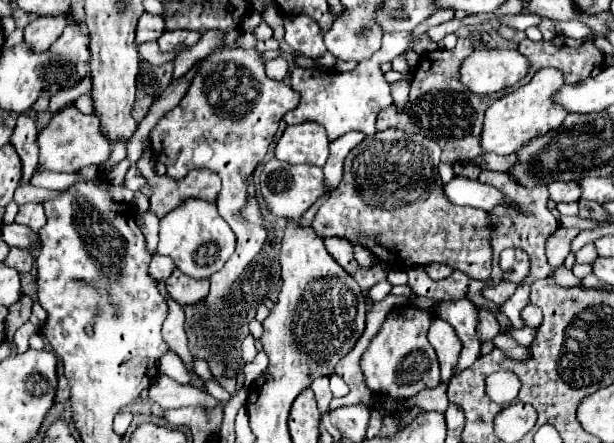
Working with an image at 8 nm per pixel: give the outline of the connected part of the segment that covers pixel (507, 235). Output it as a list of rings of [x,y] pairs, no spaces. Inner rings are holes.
[[[483,170],[483,172],[479,174],[479,182],[495,186],[497,190],[501,190],[501,194],[503,194],[503,198],[505,198],[505,204],[495,206],[495,208],[489,212],[491,220],[493,220],[493,218],[499,218],[499,220],[503,220],[505,224],[517,228],[517,230],[495,230],[495,232],[491,234],[491,240],[489,240],[489,242],[491,242],[491,248],[493,248],[493,272],[491,272],[491,278],[489,278],[489,286],[497,286],[497,284],[501,282],[499,254],[501,254],[501,250],[505,250],[505,248],[523,248],[523,250],[529,254],[529,260],[531,260],[531,276],[527,278],[527,282],[533,282],[533,280],[539,280],[539,278],[549,276],[551,266],[547,264],[545,242],[547,242],[547,238],[557,230],[557,220],[555,220],[555,216],[551,214],[551,210],[547,208],[547,200],[549,200],[547,186],[527,190],[527,188],[521,188],[521,184],[517,184],[515,180],[509,180],[509,176],[505,176],[503,172],[491,172],[491,170]]]

